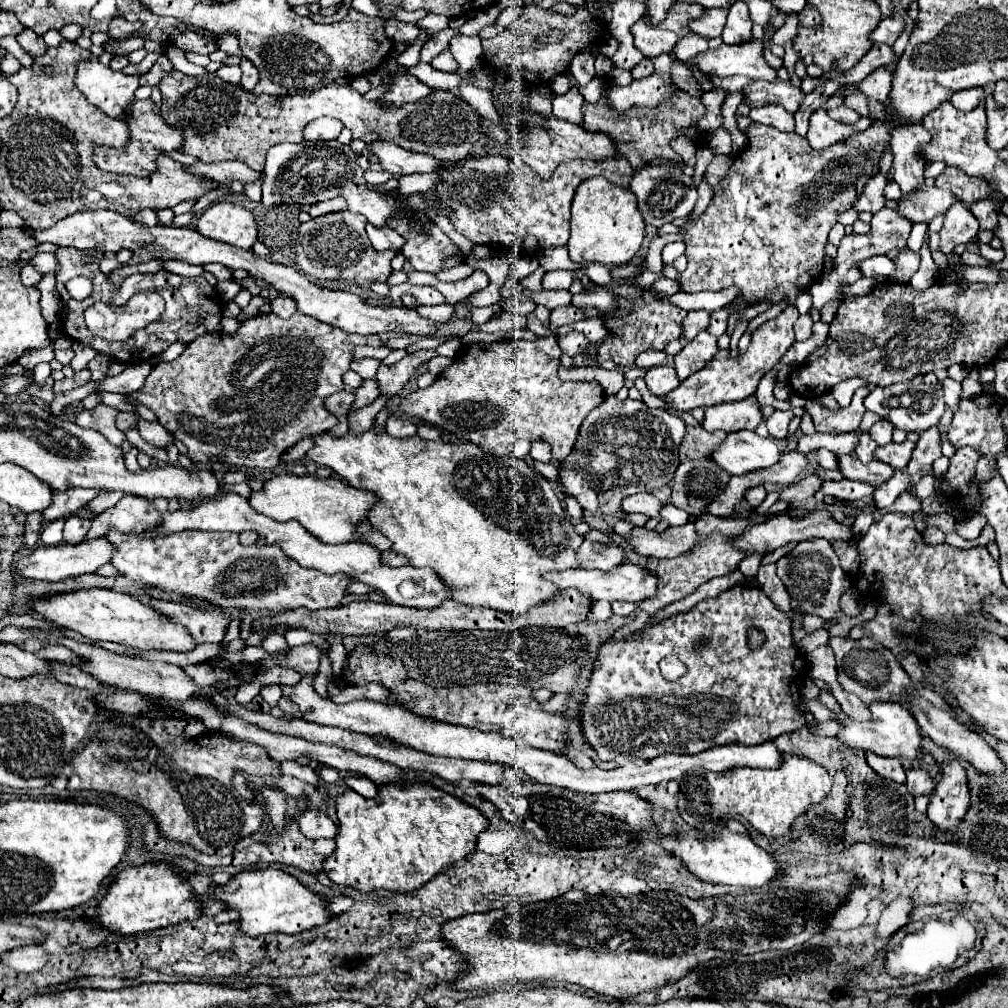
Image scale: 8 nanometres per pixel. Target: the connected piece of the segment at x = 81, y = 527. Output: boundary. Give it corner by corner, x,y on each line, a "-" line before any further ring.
68,516
66,526
64,526
64,542
80,544
80,542
84,542
88,530
90,530
90,520
80,518
80,516

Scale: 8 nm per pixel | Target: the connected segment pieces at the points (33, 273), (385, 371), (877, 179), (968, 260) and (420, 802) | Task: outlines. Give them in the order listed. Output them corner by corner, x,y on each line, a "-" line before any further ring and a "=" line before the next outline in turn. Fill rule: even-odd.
26,264
26,266
22,268
22,284
26,284
26,286
36,286
36,284
40,282
40,278
42,278
42,274
40,274
32,264
=
418,350
414,354
408,354
406,358
402,358
398,364
394,364
394,368
380,366
378,368
378,376
382,376
380,378
382,394
396,396
404,388
404,384
410,380
410,376
416,372
416,368
422,362
428,362
434,356
438,356
436,350
=
876,174
874,178
870,178
870,182
866,182
862,194
858,194
858,200
852,204
854,210
866,210
866,212
878,212
880,208
884,208
886,200
882,196
886,186
886,174
=
965,251
962,254
962,261
964,266
989,266
991,262
970,251
=
392,782
388,786
378,786
378,798
364,798
352,790
336,796
336,814
340,830
336,834
336,850
324,860
324,872
332,882
358,888
362,892
370,890
398,890
410,892
424,886
436,874
446,872
458,860
466,858
476,848
476,834
488,828
488,820
470,804
460,798
446,794
426,782

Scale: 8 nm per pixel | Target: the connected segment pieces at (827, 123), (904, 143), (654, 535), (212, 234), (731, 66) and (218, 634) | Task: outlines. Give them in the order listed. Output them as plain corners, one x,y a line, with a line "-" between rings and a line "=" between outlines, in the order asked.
816,110
810,116
810,128
808,128
808,142
814,150
824,150
836,142
842,142
846,138
850,138
852,134
864,132
866,128
870,128
872,120
870,118
860,118
856,124
840,124
834,122
826,110
=
922,122
892,124
890,148
894,152
894,180
904,194
910,194
924,184
924,164
918,146
924,146
926,142
930,142
930,132
=
694,522
682,524
682,526
670,526
662,534
634,526
626,542
640,556
676,558
688,552
698,542
698,534
694,532
=
230,202
212,204
198,218
196,230
206,238
214,238
244,250
250,250
258,238
252,212
248,212
244,206
236,206
=
758,40
728,46
722,44
716,50
708,50
698,54
696,64
702,74
718,74
718,76
748,76
748,78
762,78
774,82
776,70
772,69
764,60
762,44
=
152,598
148,604
158,614
170,616
170,620
182,624
192,634
196,644
222,642
226,628
232,620
232,616
228,612
222,612
222,610
204,612
198,608
190,608
186,604
174,604
168,600
158,600
158,598

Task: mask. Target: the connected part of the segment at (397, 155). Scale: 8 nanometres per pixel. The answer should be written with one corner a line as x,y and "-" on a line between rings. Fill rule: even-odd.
372,142
366,144
366,150
370,150
376,158
382,170
390,172
392,176
404,176
404,174
414,174
414,172
436,172
444,166
442,160
436,160
428,154
418,154
418,152
408,152
392,142

